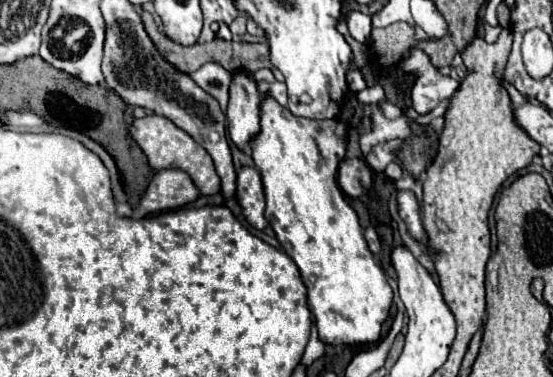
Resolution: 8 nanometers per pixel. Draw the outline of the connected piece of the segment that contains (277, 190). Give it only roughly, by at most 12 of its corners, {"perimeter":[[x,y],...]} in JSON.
{"perimeter":[[271,94],[249,142],[319,338],[371,344],[393,292],[337,168],[343,120]]}

